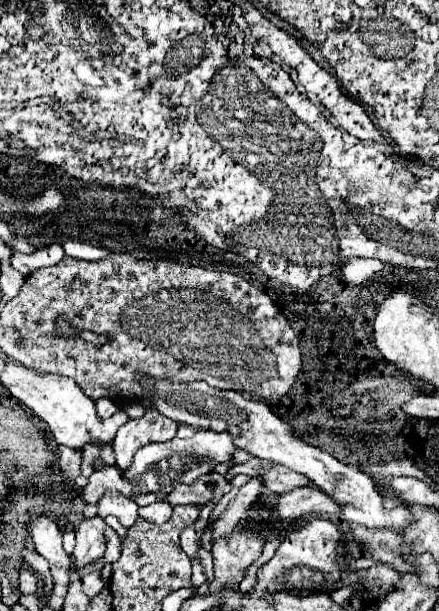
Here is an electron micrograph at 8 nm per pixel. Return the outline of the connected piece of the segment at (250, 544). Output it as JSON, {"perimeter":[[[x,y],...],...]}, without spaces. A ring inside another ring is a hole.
{"perimeter":[[[236,530],[228,538],[222,538],[212,548],[214,556],[214,582],[208,586],[208,594],[216,594],[224,588],[236,590],[244,580],[246,568],[262,554],[264,542],[258,532]]]}

